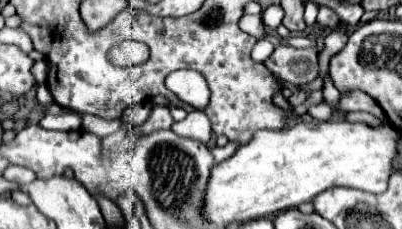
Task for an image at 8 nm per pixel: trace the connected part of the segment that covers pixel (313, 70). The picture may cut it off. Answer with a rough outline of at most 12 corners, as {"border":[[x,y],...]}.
{"border":[[279,46],[263,64],[289,84],[319,76],[315,50]]}

